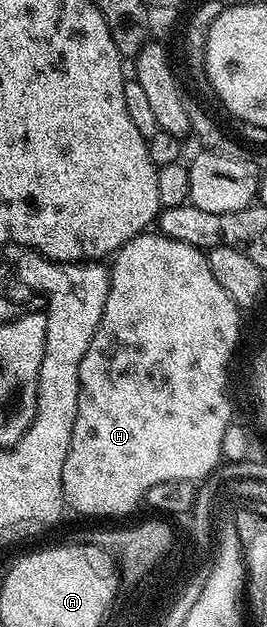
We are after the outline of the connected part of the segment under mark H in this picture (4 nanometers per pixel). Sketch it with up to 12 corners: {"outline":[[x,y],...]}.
{"outline":[[159,232],[110,262],[64,501],[199,483],[233,425],[239,306]]}

